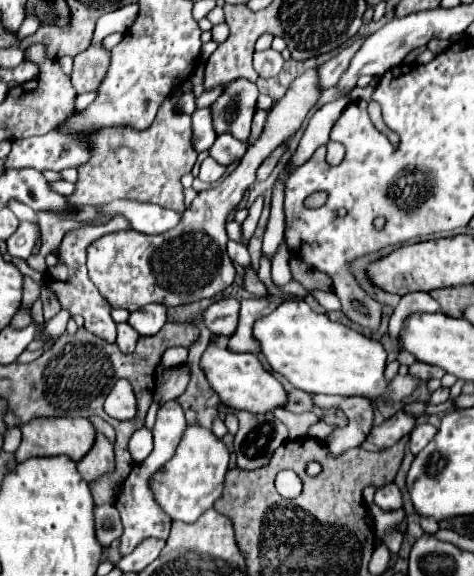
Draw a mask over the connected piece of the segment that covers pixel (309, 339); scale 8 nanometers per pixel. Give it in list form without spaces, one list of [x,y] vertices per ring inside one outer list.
[[[303,300],[281,302],[275,312],[255,322],[253,336],[261,342],[261,352],[273,370],[283,374],[295,388],[309,394],[363,396],[369,400],[383,398],[387,402],[401,402],[421,384],[417,376],[409,374],[397,374],[393,380],[385,380],[387,352],[381,342],[375,342],[345,324],[331,322],[325,314],[315,314]]]

